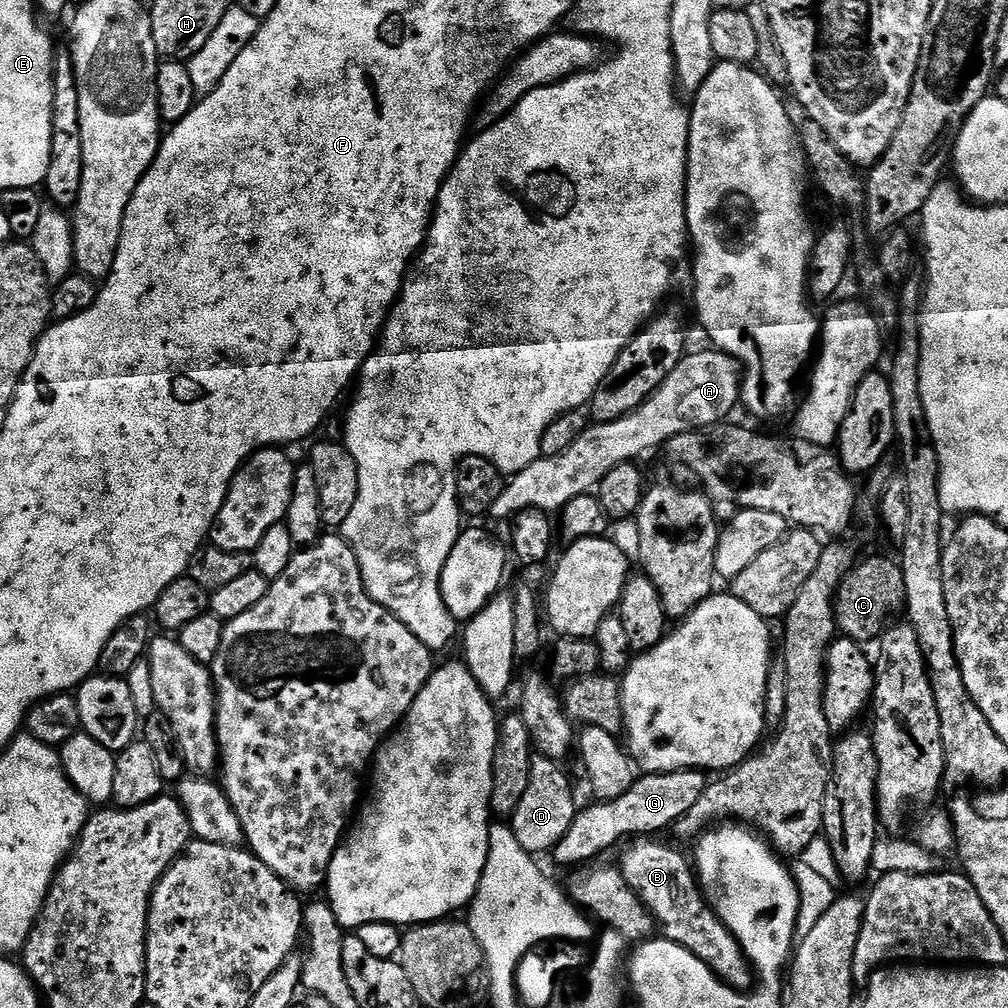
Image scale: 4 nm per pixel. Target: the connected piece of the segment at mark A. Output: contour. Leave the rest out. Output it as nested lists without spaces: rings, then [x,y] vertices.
[[[719,350],[711,351],[689,351],[678,366],[674,366],[670,378],[666,378],[638,410],[612,423],[593,423],[566,454],[541,456],[526,466],[526,470],[515,473],[505,483],[498,502],[494,502],[491,519],[511,521],[521,512],[531,511],[559,514],[574,498],[599,489],[602,478],[606,478],[614,466],[639,461],[639,456],[655,448],[663,449],[678,434],[698,432],[727,421],[736,404],[738,408],[741,403],[742,369],[733,356]]]

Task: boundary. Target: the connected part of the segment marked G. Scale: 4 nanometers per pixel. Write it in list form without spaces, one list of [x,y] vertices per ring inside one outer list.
[[[700,770],[653,772],[641,775],[639,778],[633,779],[630,790],[626,790],[618,799],[595,802],[596,804],[590,805],[589,808],[581,807],[577,811],[570,830],[566,830],[566,834],[562,836],[562,842],[556,844],[556,847],[552,849],[551,859],[556,859],[560,864],[584,864],[583,866],[588,866],[595,861],[592,860],[595,856],[610,851],[619,840],[644,838],[649,834],[660,834],[656,832],[662,831],[663,828],[671,829],[694,807],[694,802],[698,802],[698,798],[702,798],[702,794],[707,790],[709,783],[709,777]]]

